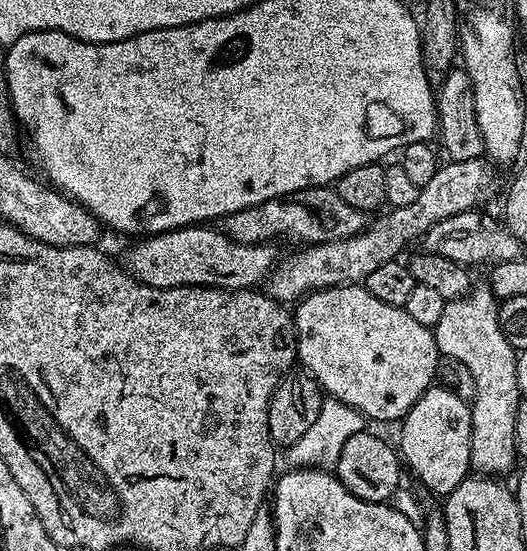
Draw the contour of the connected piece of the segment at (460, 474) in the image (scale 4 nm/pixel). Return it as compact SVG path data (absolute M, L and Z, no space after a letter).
M433 384L431 389L410 407L410 411L399 422L400 445L398 452L403 464L432 493L447 495L465 481L472 469L470 447L472 446L472 406L458 399L454 391L443 385Z

